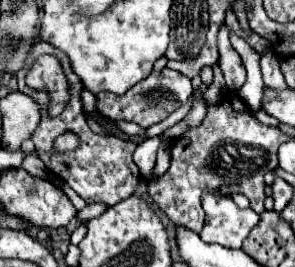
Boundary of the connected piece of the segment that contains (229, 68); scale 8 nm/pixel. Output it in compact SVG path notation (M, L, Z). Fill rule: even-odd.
M223 26L221 32L219 32L219 54L221 54L219 68L223 70L227 86L231 90L239 90L245 84L245 68L243 68L239 54L233 50L233 46L229 42L227 26Z

